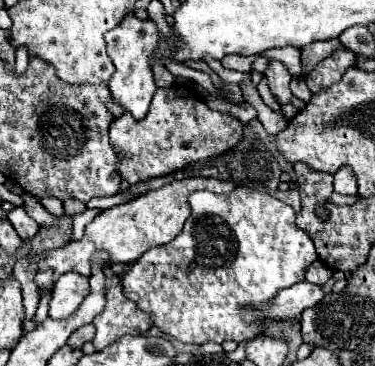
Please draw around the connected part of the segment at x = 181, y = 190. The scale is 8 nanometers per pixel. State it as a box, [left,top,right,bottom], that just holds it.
[28,177,236,281]

